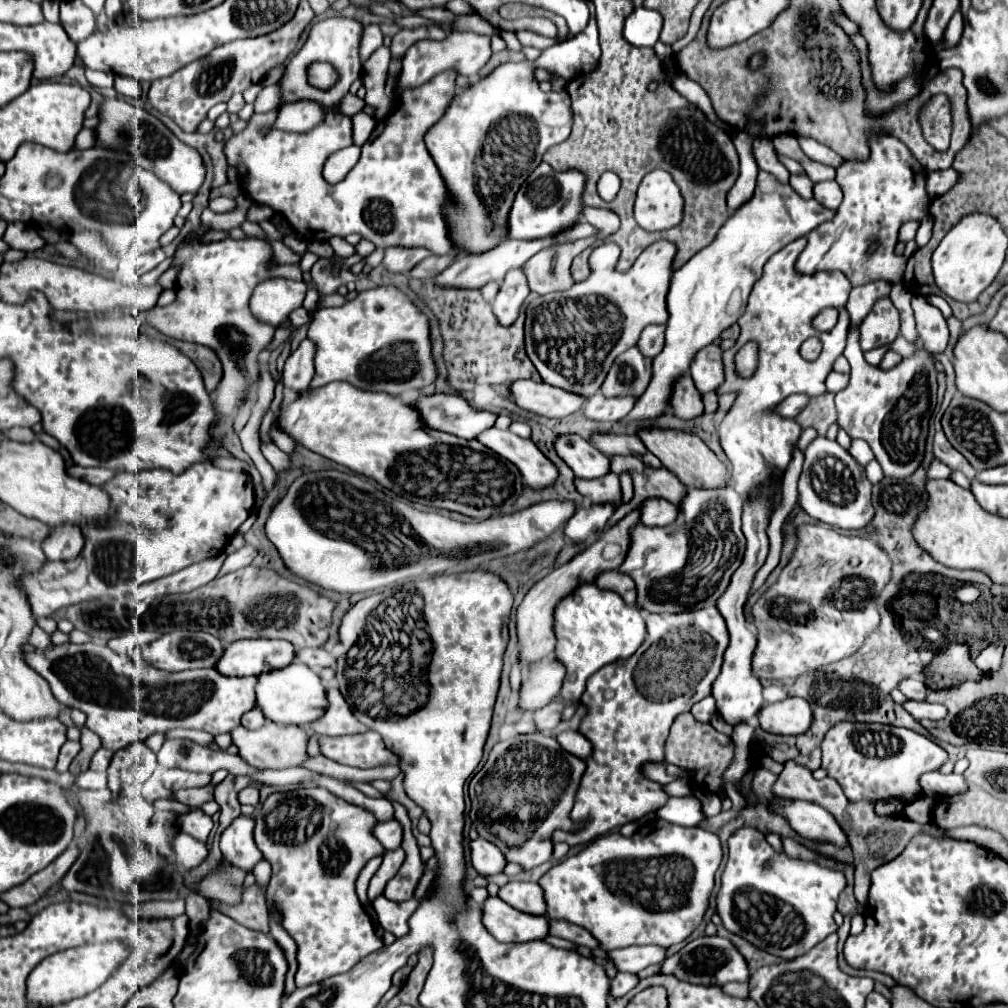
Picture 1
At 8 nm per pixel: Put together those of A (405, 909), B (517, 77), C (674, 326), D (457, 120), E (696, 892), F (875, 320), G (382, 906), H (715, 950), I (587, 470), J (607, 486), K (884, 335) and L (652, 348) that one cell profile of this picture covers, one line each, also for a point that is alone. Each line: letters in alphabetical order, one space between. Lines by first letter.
A G
B D
C
E
F K
H
I
J
L

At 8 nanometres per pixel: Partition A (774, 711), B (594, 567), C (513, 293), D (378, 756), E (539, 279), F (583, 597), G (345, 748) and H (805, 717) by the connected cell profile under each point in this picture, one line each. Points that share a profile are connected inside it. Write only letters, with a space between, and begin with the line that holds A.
A H
B
C
D G
E
F

